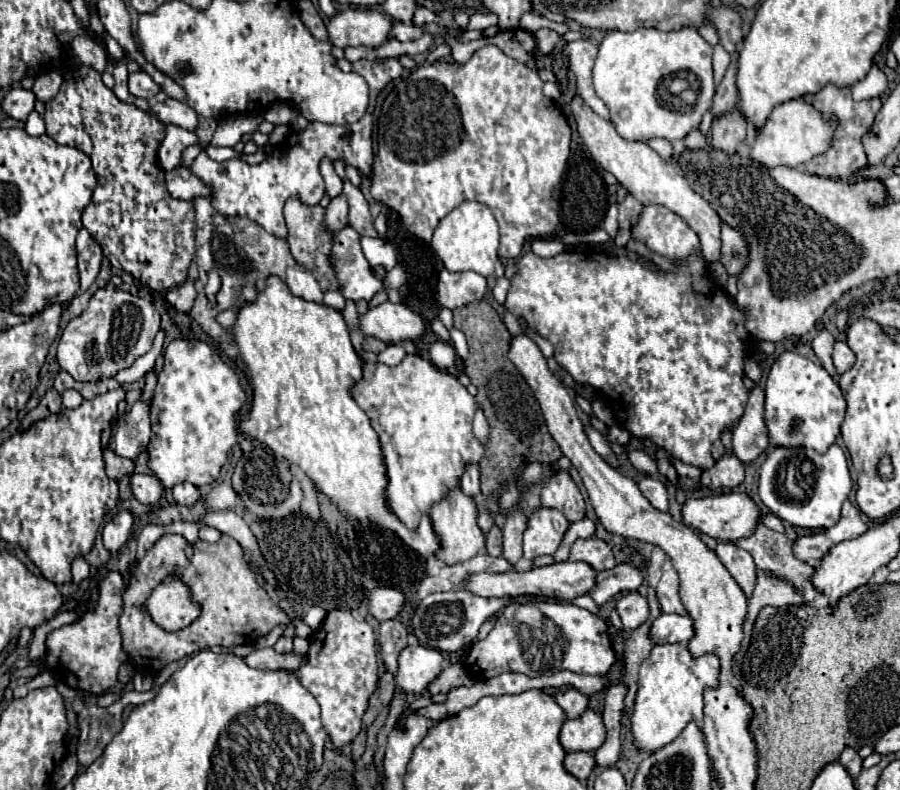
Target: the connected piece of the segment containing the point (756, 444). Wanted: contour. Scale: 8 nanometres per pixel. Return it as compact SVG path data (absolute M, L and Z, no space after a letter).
M755 385L749 393L747 409L733 429L733 451L745 465L757 459L759 453L763 453L769 447L767 427L763 421L763 405L763 387Z

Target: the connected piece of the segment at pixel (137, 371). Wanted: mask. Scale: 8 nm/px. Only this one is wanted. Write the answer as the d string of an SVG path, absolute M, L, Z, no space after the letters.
M159 331L159 335L155 337L155 341L153 341L153 347L151 347L151 351L147 353L147 355L143 355L143 357L139 357L131 367L127 367L127 371L119 371L119 375L115 375L117 377L117 383L121 383L121 385L127 385L127 383L135 383L135 381L139 381L139 379L143 379L145 377L145 373L153 367L153 363L155 363L155 359L157 359L157 355L161 353L161 349L163 349L163 331Z

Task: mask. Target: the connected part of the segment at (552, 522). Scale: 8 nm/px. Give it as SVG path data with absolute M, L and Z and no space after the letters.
M539 507L529 515L527 529L523 533L523 557L535 559L537 555L553 555L569 527L569 521L561 511Z

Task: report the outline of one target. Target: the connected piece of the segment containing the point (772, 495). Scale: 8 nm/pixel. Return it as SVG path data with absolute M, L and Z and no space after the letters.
M831 445L827 453L819 455L813 449L773 449L761 465L759 497L783 521L795 527L827 529L839 521L841 505L853 489L847 457L839 445Z

